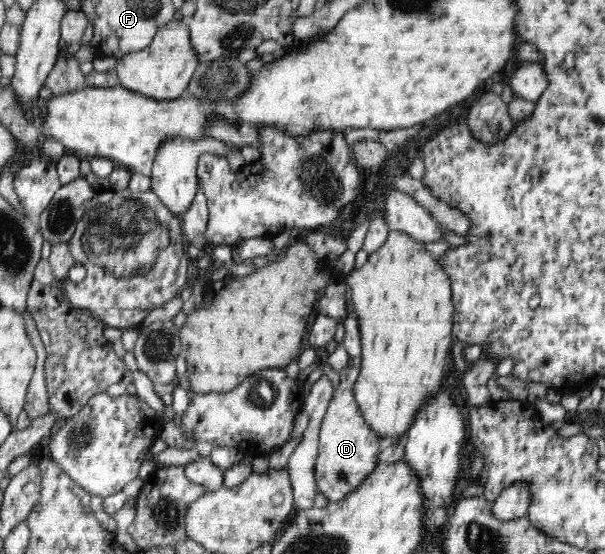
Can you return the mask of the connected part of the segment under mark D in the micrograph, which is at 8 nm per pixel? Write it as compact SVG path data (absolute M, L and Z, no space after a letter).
M345 367L340 370L340 383L334 389L327 413L319 429L319 447L315 464L318 490L330 502L343 499L351 493L377 467L377 456L383 443L380 437L365 423L356 402L353 386L360 369Z

